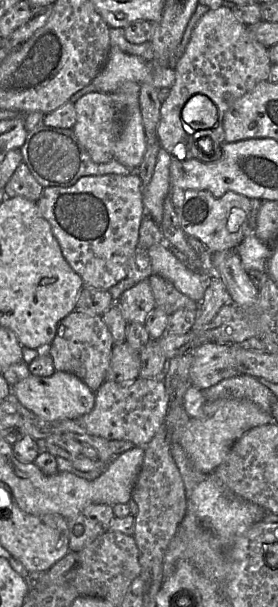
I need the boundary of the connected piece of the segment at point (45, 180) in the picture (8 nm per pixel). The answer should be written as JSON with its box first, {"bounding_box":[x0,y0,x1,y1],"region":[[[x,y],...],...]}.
{"bounding_box":[20,123,135,188],"region":[[[41,123],[27,133],[20,150],[22,162],[27,165],[33,177],[43,188],[50,186],[69,187],[83,176],[128,175],[135,172],[135,170],[129,169],[116,159],[111,159],[106,163],[95,163],[74,134],[72,128],[50,127]]]}

